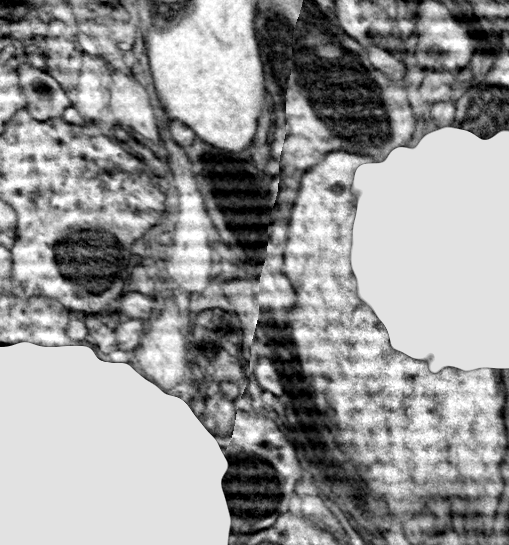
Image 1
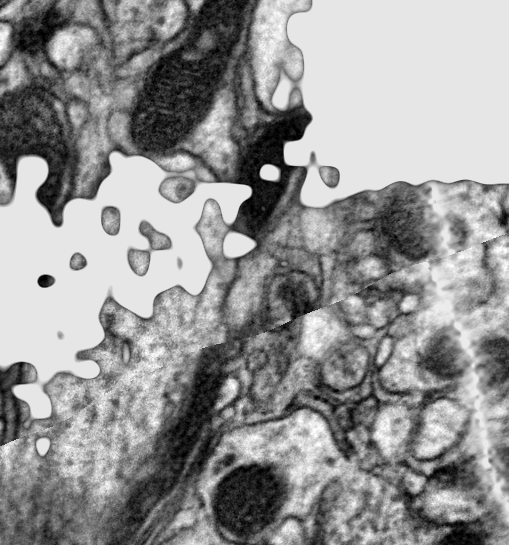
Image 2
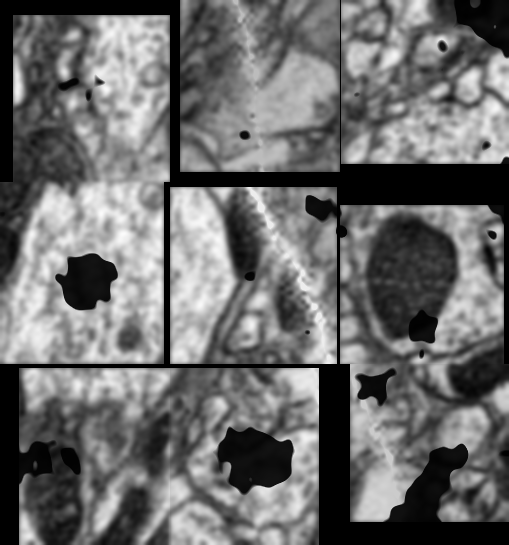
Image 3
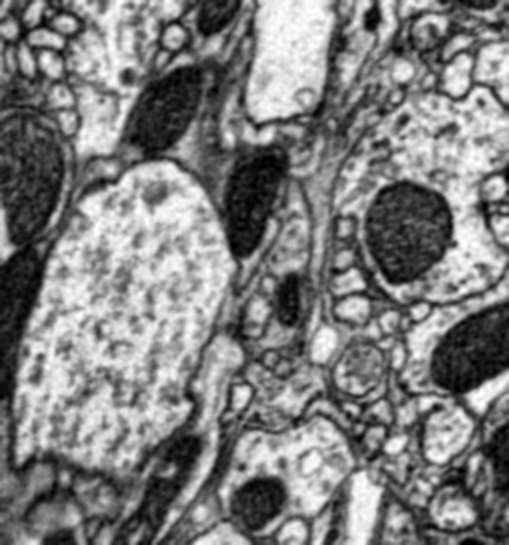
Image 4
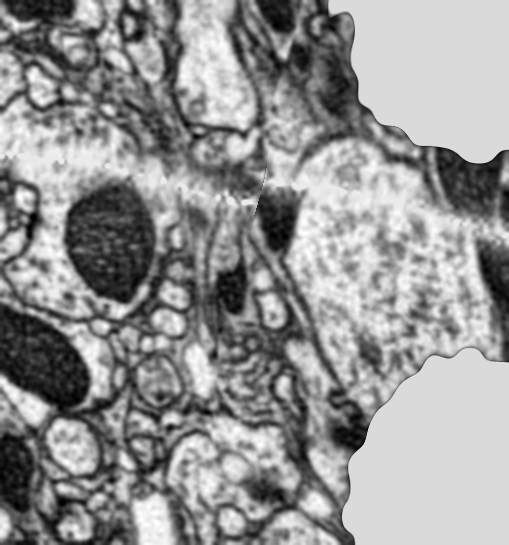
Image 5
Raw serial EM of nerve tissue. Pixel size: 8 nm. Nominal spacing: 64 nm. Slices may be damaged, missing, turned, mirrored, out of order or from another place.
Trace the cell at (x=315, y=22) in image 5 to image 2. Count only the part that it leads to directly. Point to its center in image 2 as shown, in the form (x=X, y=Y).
(x=167, y=19)

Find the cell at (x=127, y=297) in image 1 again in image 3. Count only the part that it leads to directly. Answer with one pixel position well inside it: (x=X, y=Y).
(x=345, y=329)

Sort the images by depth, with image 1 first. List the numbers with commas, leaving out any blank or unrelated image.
1, 2, 4, 5, 3

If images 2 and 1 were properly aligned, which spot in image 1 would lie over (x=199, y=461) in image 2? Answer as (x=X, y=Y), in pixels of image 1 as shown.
(x=297, y=447)

